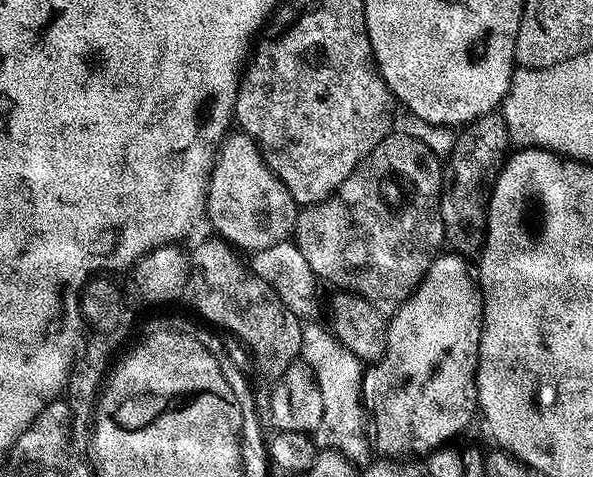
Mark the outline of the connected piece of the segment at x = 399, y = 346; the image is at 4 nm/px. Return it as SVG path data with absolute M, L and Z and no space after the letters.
M455 253L436 256L423 281L391 316L387 324L386 353L379 363L365 370L363 395L370 412L377 456L393 461L401 457L423 456L447 444L444 443L447 439L462 434L472 423L472 411L474 415L478 407L476 366L480 356L480 334L484 328L484 296L468 262L465 256Z

